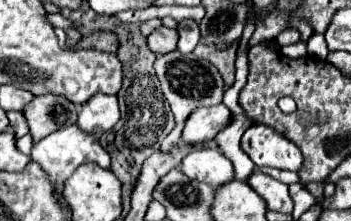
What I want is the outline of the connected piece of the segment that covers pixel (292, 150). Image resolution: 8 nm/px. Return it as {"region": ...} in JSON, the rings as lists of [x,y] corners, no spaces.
{"region":[[[252,124],[244,132],[242,150],[258,168],[272,166],[280,170],[300,170],[302,166],[300,148],[266,124]]]}

